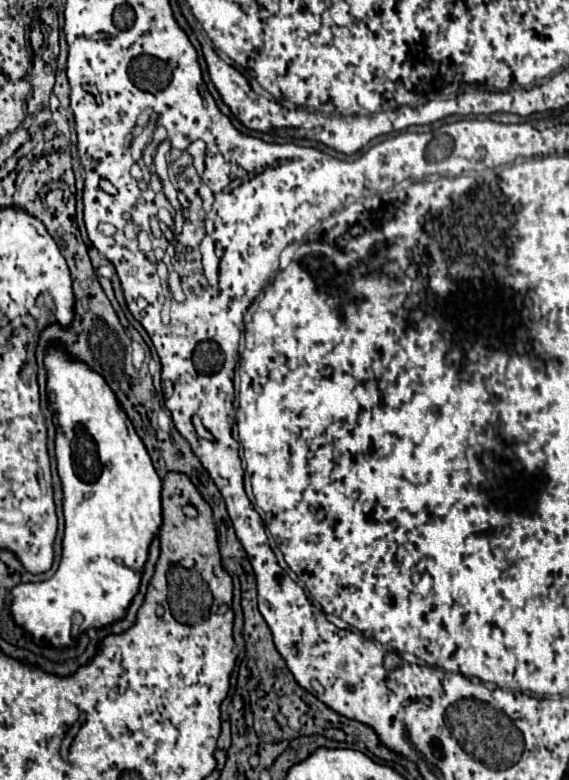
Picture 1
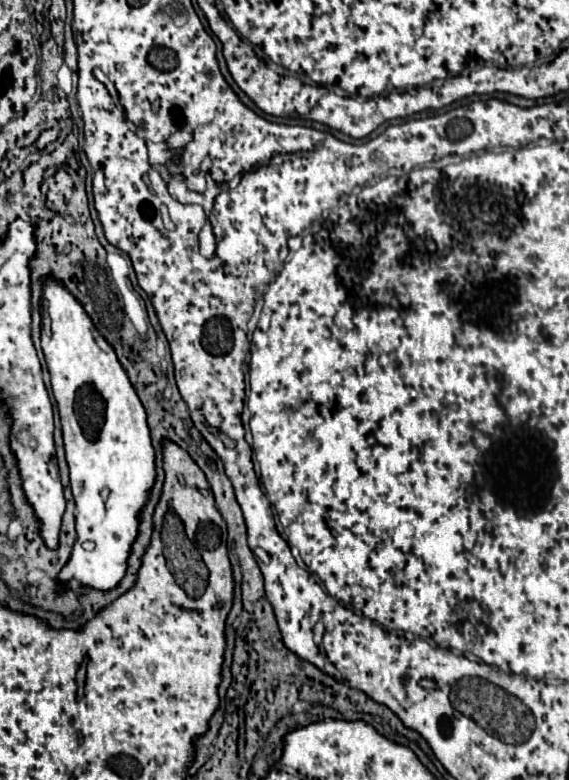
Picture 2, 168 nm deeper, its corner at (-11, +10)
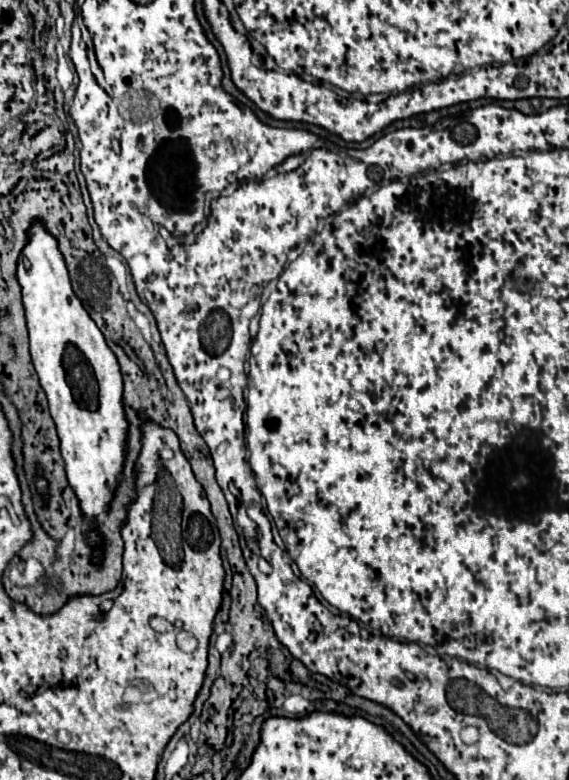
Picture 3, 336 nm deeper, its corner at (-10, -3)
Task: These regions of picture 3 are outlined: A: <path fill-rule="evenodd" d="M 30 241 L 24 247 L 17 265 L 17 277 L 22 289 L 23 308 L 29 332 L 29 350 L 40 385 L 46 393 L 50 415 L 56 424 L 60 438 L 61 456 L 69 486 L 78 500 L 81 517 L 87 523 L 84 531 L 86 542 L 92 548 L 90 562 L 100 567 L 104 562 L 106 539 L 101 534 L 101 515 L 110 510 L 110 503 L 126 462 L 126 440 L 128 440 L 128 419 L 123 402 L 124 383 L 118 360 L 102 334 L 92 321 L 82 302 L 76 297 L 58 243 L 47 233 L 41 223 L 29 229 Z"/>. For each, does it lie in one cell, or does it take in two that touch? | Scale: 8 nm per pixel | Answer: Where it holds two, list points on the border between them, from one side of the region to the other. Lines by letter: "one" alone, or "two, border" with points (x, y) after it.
A: one

